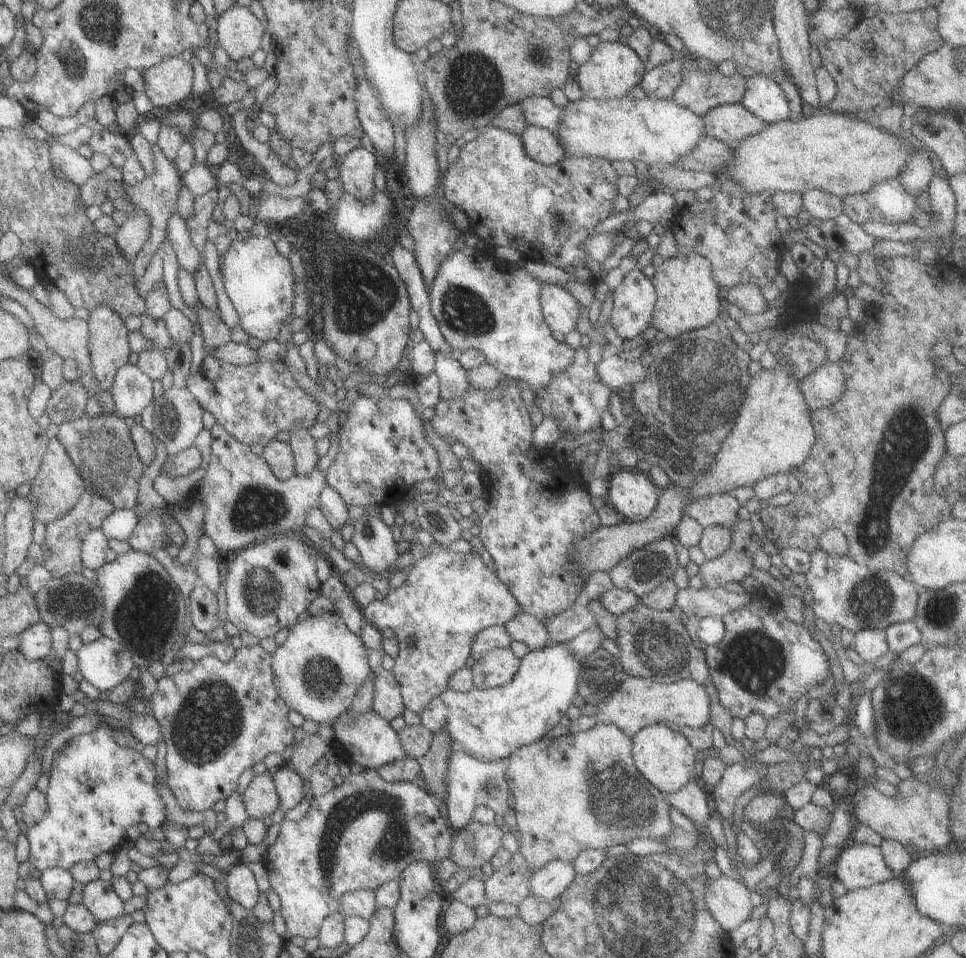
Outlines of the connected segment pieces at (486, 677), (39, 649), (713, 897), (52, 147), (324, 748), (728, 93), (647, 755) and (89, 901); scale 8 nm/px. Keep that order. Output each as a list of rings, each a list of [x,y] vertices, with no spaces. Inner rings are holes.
[[[509,647],[492,648],[470,668],[472,686],[475,688],[493,688],[509,682],[518,669],[520,659],[511,654]]]
[[[43,621],[34,622],[18,635],[19,644],[16,649],[25,660],[39,660],[51,650],[50,630]]]
[[[723,875],[719,878],[706,877],[703,902],[711,918],[729,932],[749,919],[753,910],[750,899],[753,894],[752,889],[747,890],[743,883],[732,878]]]
[[[57,140],[49,143],[48,152],[50,166],[57,168],[75,186],[80,187],[97,172],[92,161],[81,157],[75,149]]]
[[[305,733],[303,738],[292,746],[291,756],[286,764],[302,778],[303,784],[308,784],[309,775],[312,773],[311,766],[319,758],[330,754],[328,744],[318,735]]]
[[[688,66],[681,76],[681,82],[674,88],[671,99],[677,106],[703,116],[717,105],[738,103],[745,92],[745,80],[747,77],[739,75],[737,71],[725,77],[720,70],[708,74]]]
[[[655,723],[638,730],[631,738],[631,758],[637,772],[662,793],[679,790],[686,782],[696,779],[693,764],[697,751],[680,732],[669,729],[663,723]]]
[[[99,878],[83,885],[80,903],[96,922],[105,922],[123,915],[123,901],[113,892],[111,883]]]

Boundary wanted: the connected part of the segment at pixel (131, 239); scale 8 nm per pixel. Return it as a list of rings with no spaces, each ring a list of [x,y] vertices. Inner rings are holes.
[[[133,210],[133,214],[118,227],[112,236],[125,262],[131,262],[147,240],[149,217],[141,210]]]

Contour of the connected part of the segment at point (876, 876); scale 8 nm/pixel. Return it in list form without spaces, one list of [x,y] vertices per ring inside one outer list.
[[[853,843],[849,848],[841,849],[836,856],[833,864],[830,866],[830,873],[848,890],[867,888],[868,886],[885,882],[893,874],[885,863],[879,848],[879,845],[873,846],[868,844]]]

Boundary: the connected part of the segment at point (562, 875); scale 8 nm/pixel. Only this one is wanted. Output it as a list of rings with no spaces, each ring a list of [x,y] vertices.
[[[552,860],[539,870],[534,870],[527,880],[528,894],[535,896],[541,902],[549,902],[565,892],[571,884],[575,873],[570,862]]]

